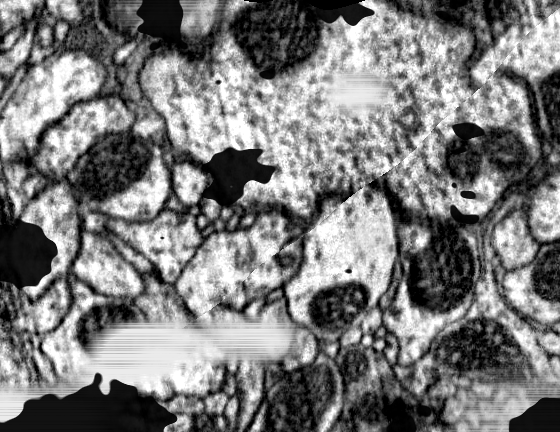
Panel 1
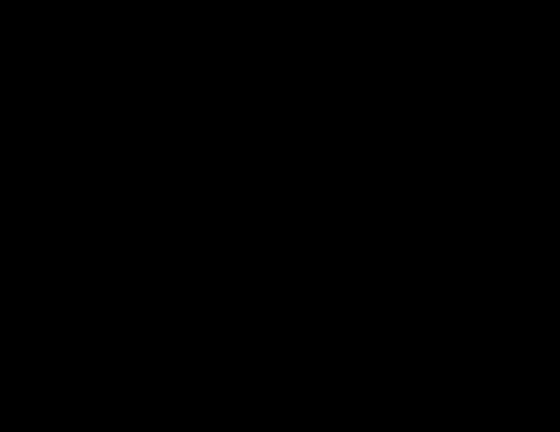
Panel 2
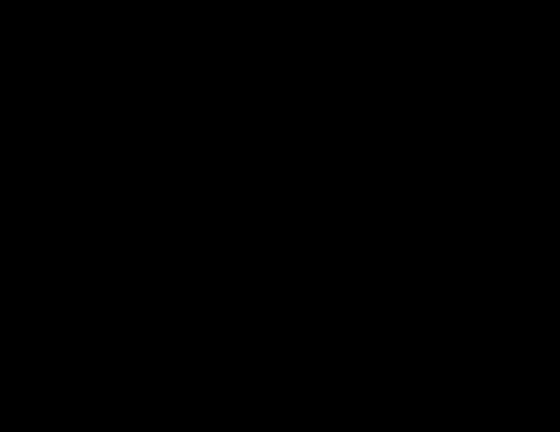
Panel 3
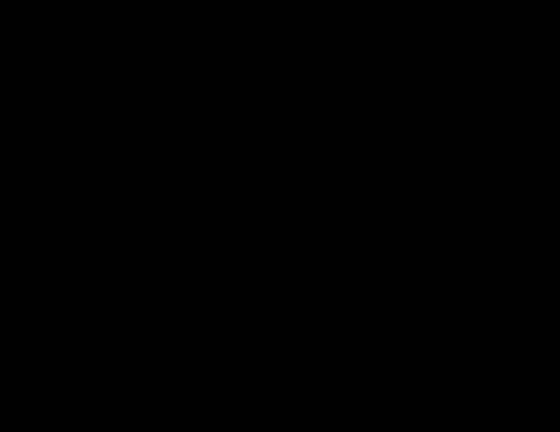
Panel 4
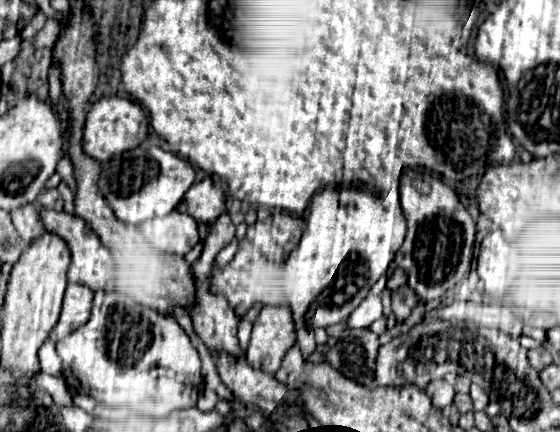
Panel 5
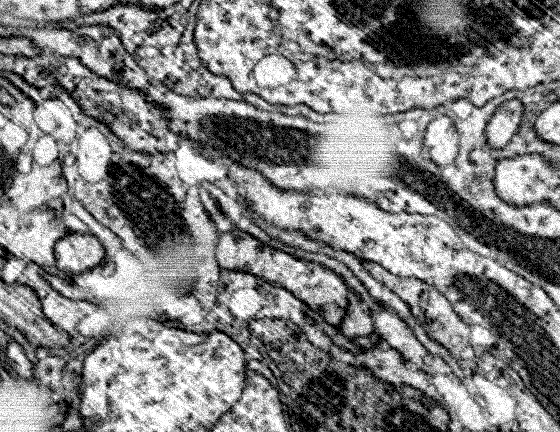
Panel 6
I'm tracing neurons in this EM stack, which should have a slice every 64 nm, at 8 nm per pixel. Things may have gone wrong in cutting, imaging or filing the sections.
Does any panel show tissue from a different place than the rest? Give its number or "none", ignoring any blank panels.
6

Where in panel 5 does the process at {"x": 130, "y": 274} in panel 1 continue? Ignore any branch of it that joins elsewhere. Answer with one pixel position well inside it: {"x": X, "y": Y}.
{"x": 92, "y": 266}

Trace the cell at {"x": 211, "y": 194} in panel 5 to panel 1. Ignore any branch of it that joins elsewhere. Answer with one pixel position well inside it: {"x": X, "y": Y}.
{"x": 189, "y": 180}

